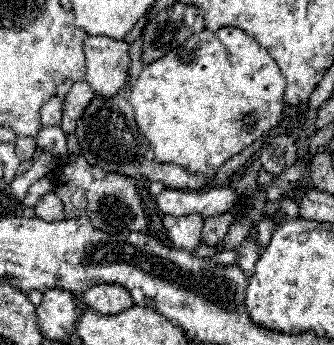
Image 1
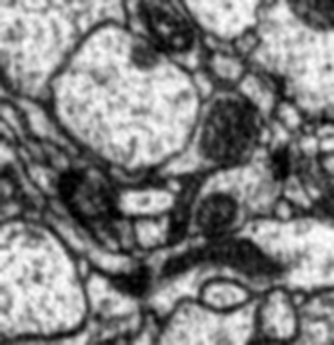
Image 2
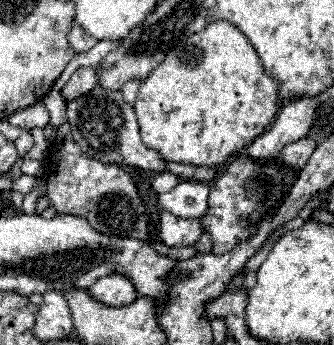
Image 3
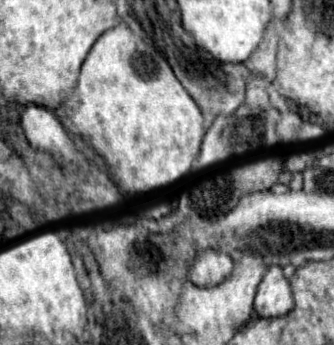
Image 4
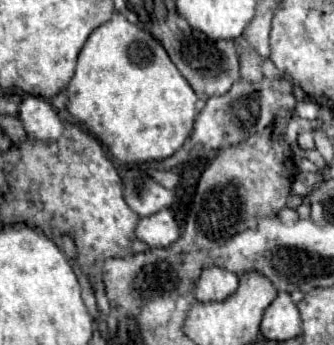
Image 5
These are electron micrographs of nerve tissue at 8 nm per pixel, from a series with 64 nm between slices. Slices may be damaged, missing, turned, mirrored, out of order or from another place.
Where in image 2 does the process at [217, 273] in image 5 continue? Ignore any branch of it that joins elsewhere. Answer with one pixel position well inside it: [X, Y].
[220, 295]

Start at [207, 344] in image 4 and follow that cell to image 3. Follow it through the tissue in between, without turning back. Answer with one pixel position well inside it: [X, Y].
[128, 339]

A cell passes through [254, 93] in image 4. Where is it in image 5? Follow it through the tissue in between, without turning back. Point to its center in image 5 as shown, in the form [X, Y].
[250, 60]

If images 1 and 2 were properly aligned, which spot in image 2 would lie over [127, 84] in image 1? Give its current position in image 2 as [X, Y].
[206, 84]

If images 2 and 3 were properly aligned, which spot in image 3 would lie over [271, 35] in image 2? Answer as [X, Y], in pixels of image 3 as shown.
[62, 35]

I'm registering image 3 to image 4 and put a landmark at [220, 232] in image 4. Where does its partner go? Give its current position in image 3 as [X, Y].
[107, 253]

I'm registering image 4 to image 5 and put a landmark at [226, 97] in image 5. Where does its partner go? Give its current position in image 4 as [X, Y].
[232, 118]

